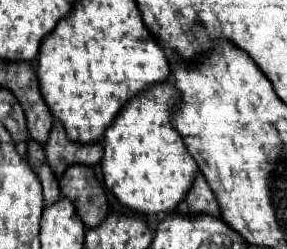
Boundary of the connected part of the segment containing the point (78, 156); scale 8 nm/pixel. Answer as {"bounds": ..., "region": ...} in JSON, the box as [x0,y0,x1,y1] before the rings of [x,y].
{"bounds":[44,120,102,176],"region":[[[56,120],[48,142],[44,144],[48,166],[56,176],[62,176],[72,164],[94,166],[102,158],[102,144],[76,144],[66,138],[64,126]]]}

